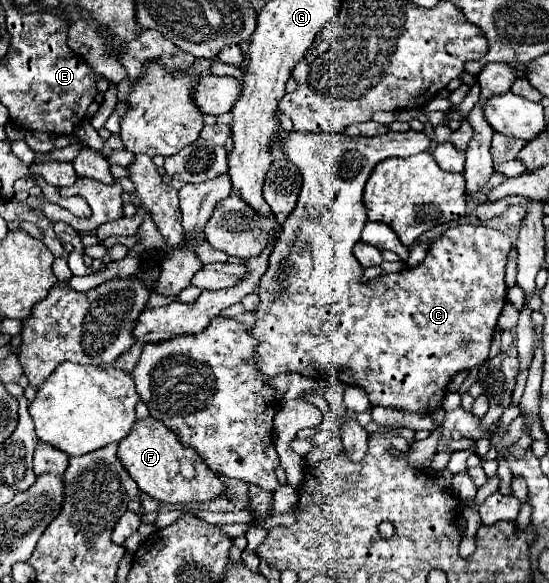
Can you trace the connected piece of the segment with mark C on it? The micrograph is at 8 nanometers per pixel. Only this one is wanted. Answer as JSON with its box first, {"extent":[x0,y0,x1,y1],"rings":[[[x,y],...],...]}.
{"extent":[252,131,512,413],"rings":[[[292,131],[286,133],[280,141],[282,151],[288,155],[288,159],[298,165],[300,173],[302,173],[302,193],[298,197],[298,205],[296,209],[286,217],[276,249],[270,255],[270,265],[268,271],[262,275],[260,279],[260,305],[254,311],[258,321],[252,329],[252,335],[258,339],[258,349],[256,349],[256,365],[262,373],[266,373],[268,377],[276,377],[280,373],[302,373],[306,377],[322,377],[326,371],[332,371],[338,375],[338,379],[342,379],[348,385],[358,385],[362,387],[368,397],[370,403],[376,405],[384,405],[384,407],[396,407],[396,409],[404,409],[404,411],[416,411],[416,413],[434,413],[440,405],[442,399],[446,395],[446,387],[450,383],[450,379],[464,371],[464,369],[474,369],[478,363],[486,361],[488,353],[490,353],[490,343],[492,343],[492,333],[496,329],[498,317],[502,313],[502,307],[506,303],[506,285],[504,285],[504,269],[506,269],[506,257],[512,249],[512,241],[506,233],[484,227],[484,225],[458,225],[448,229],[442,237],[434,239],[430,245],[430,251],[426,255],[426,259],[414,267],[414,269],[404,269],[400,273],[392,273],[392,275],[380,275],[378,279],[370,281],[368,285],[362,283],[362,273],[364,269],[360,267],[360,263],[356,261],[352,247],[358,243],[358,237],[366,225],[366,207],[362,201],[362,193],[364,193],[364,185],[372,173],[372,169],[388,159],[388,157],[410,157],[422,151],[430,149],[430,137],[426,133],[418,133],[418,131],[406,131],[406,133],[386,133],[380,137],[346,137],[340,133],[300,133],[300,131]]]}

